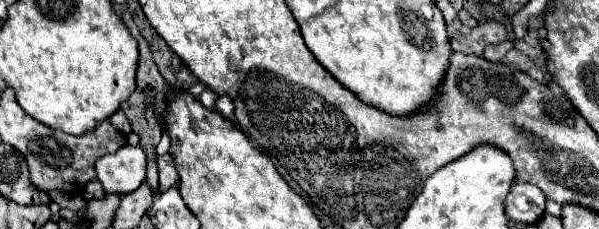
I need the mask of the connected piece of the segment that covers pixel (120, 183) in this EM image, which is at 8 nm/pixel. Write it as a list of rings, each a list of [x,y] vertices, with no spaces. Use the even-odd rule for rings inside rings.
[[[125,144],[115,154],[99,158],[95,170],[107,194],[129,194],[145,182],[147,156],[141,146]]]

